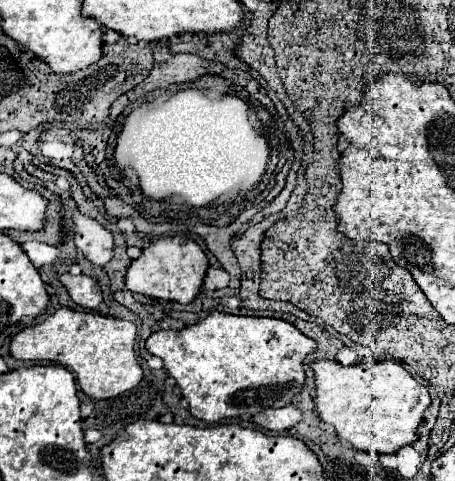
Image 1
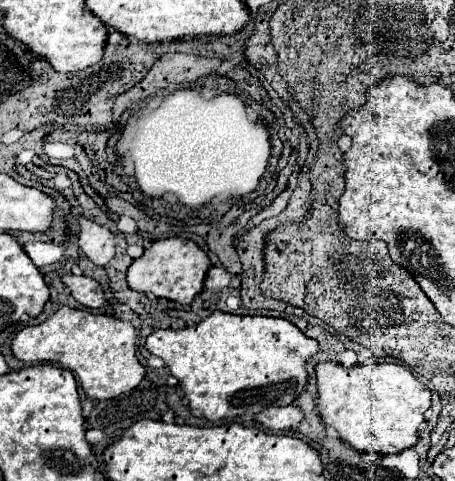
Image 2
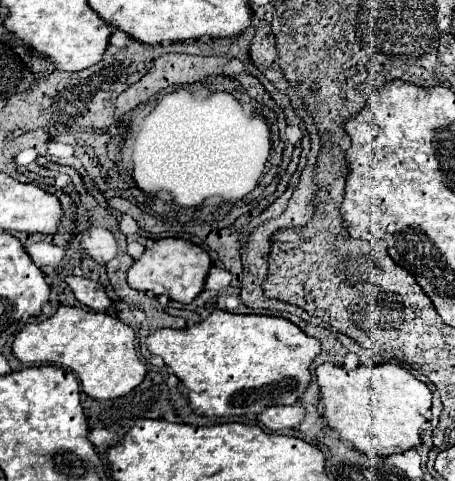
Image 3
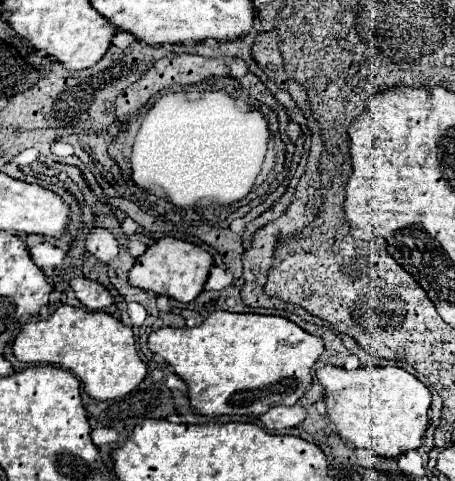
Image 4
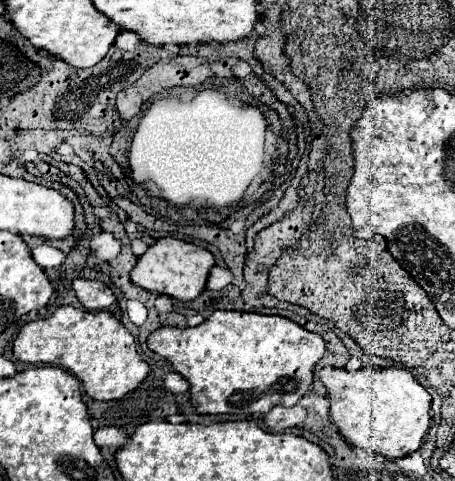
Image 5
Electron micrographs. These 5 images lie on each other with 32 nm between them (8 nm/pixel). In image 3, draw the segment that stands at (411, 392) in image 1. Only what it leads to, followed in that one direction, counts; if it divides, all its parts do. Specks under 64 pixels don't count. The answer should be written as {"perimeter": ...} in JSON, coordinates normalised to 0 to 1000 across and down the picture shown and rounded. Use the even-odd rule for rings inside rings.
{"perimeter":[[[703,757],[695,786],[708,815],[712,869],[743,894],[747,911],[782,936],[813,936],[831,948],[862,948],[919,931],[949,819],[932,794],[875,757],[787,761],[756,769],[734,757]]]}

